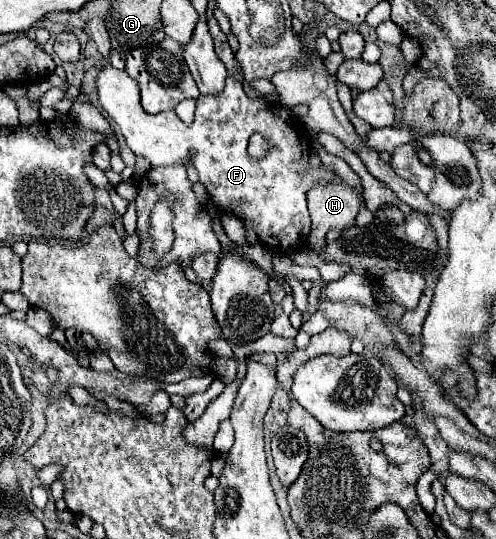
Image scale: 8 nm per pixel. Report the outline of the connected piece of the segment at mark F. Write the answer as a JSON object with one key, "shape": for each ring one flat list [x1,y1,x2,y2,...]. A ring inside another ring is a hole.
{"shape":[[106,65,98,73,96,89,98,89,98,99,100,99,102,109,120,127,128,147,134,153,138,153,138,155,142,153,144,157,150,159,152,165,174,165,174,163,186,165,188,155,192,155,192,165,196,167,196,171,200,175,200,183,206,187,210,197,224,211,228,211,236,217,250,219,258,239,264,245,272,247,276,253,288,253,292,249,298,249,296,245,308,237,308,233,310,233,310,211,306,207,306,191,318,181,332,181,332,179,338,179,338,177,330,169,326,169,324,165,318,167,318,169,308,165,308,133,306,133,306,127,300,123,298,117,294,117,292,113,284,111,278,105,270,105,270,103,258,101,258,99,248,99,244,89,242,89,242,83,236,81,234,77,230,77,230,75,226,79,226,85,224,85,222,93,198,97,196,117,194,117,190,127,184,127,184,123,176,117,174,111,164,111,160,115,144,113,142,105,140,105,138,83,132,81,132,77,128,77,126,71,114,69,112,65],[256,131,262,133,272,143,272,149,260,161,252,161,248,157,248,151,246,151,248,139]]}

